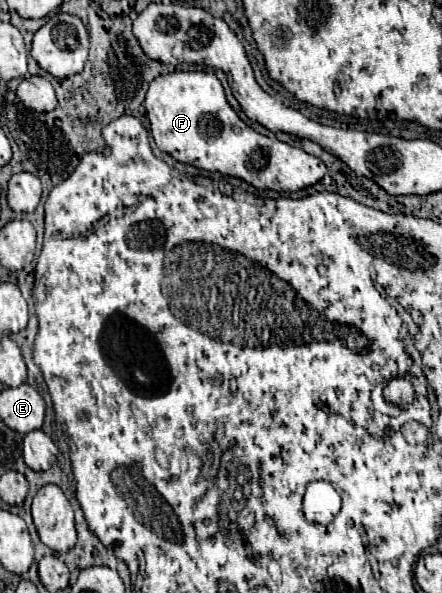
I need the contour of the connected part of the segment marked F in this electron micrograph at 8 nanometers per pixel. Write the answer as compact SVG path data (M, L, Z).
M172 72L160 74L146 92L146 116L158 148L174 160L246 180L260 190L296 192L320 182L326 166L302 148L272 140L246 126L232 110L216 74Z

